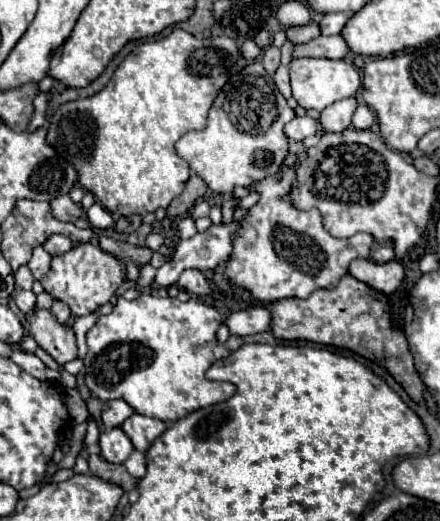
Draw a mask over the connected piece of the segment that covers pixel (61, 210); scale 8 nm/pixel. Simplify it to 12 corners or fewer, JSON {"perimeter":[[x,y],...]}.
{"perimeter":[[68,194],[52,200],[52,214],[62,222],[76,222],[82,206]]}

